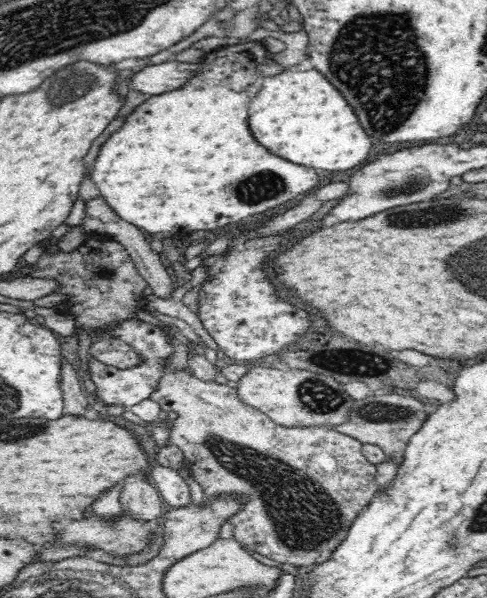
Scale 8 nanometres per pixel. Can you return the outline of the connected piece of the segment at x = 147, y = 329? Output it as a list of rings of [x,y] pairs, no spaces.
[[[137,317],[118,322],[113,328],[109,333],[131,345],[141,360],[137,366],[121,370],[95,360],[89,353],[88,371],[90,372],[90,379],[96,387],[96,401],[109,406],[123,405],[130,409],[132,405],[148,399],[154,393],[154,389],[162,377],[164,363],[174,353],[174,346],[172,346],[166,331],[163,331],[159,326],[142,322]]]

